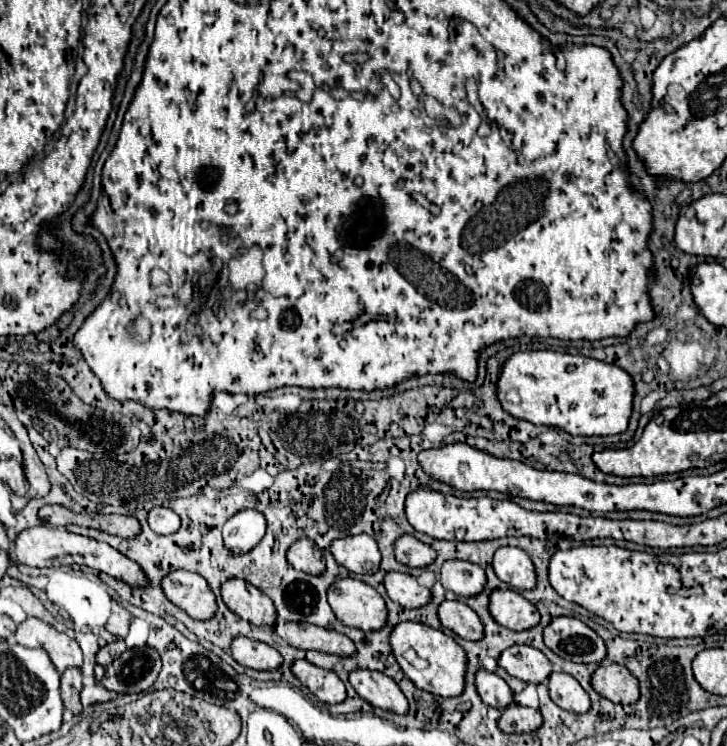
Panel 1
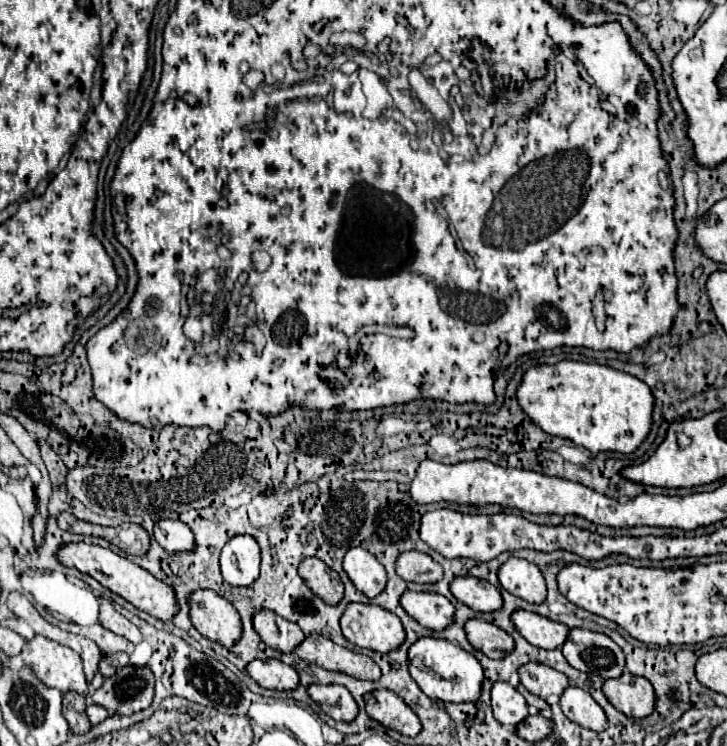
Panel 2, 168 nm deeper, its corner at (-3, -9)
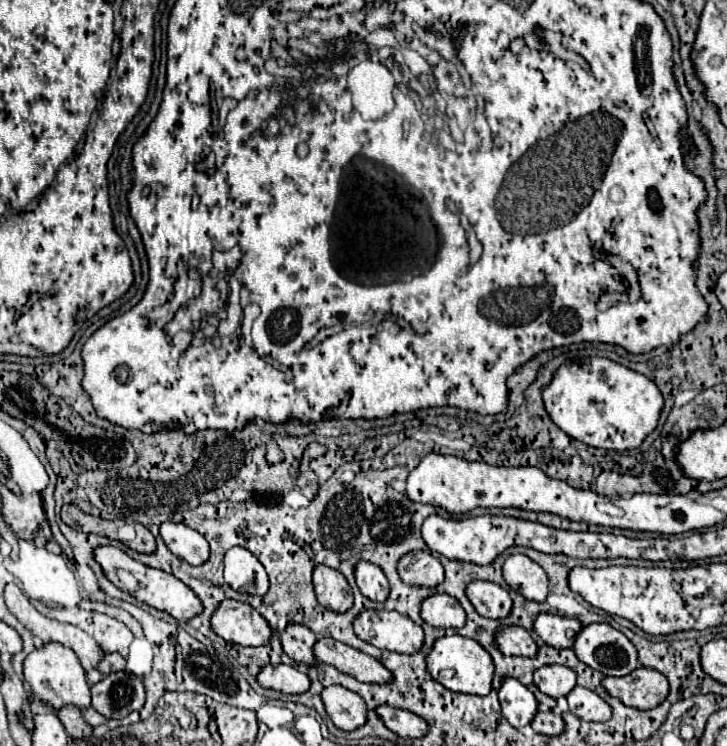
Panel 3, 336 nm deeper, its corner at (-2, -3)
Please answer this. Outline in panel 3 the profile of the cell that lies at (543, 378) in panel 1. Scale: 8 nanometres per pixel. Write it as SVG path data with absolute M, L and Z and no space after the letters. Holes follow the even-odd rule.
M589 358L585 362L565 362L555 372L555 378L543 390L545 408L557 426L575 440L581 440L595 448L605 450L631 450L639 448L641 442L657 428L657 420L663 410L663 396L659 388L643 374L629 370L607 358Z

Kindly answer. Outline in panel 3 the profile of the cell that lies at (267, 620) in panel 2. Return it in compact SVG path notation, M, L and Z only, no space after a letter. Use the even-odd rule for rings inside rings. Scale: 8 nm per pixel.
M287 626L281 634L283 650L289 658L293 658L297 664L315 666L317 658L313 654L313 646L317 642L317 636L307 626Z

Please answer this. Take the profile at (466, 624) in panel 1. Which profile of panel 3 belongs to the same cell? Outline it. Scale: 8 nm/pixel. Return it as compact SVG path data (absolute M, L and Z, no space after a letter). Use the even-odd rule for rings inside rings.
M501 626L501 630L497 632L495 638L499 650L505 656L527 656L533 658L537 654L537 640L525 630L525 628L517 628L517 626Z

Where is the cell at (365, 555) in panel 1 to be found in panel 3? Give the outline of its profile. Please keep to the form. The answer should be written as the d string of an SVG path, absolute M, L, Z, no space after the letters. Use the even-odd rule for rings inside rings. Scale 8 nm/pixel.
M359 562L355 566L357 586L363 596L373 602L385 602L389 596L389 584L383 570L371 562Z

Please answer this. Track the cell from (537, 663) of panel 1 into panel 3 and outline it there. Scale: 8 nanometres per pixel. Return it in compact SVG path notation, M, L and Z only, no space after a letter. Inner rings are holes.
M551 664L551 666L541 666L535 672L533 684L543 694L547 694L551 698L561 698L561 696L567 696L573 690L573 686L577 684L575 680L577 680L577 676L575 676L575 672L571 668Z

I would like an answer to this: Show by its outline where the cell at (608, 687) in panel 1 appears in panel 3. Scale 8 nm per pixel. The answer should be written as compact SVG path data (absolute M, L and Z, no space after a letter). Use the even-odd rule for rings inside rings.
M637 668L621 678L603 678L603 688L625 706L649 710L659 706L669 694L667 678L653 668Z

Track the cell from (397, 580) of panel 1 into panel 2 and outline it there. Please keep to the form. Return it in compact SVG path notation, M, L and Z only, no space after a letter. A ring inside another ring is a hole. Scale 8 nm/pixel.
M404 592L400 598L402 608L412 616L420 626L430 630L442 630L450 624L454 606L448 598L434 592Z

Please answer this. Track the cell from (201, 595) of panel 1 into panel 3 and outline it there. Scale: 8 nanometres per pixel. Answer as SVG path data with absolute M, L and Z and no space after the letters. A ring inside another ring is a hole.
M225 600L211 618L213 630L227 642L241 646L263 646L271 640L269 622L247 602Z

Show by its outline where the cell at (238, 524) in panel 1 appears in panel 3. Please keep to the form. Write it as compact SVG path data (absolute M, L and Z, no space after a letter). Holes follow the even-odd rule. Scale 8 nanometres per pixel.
M241 546L225 554L225 582L243 594L265 596L269 590L269 578L263 564Z

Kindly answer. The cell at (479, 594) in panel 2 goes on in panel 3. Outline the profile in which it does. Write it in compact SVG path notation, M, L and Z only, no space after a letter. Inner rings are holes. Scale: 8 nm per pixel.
M471 582L469 584L469 600L475 606L475 610L485 618L507 618L511 614L513 602L507 590L503 590L499 584L493 582Z

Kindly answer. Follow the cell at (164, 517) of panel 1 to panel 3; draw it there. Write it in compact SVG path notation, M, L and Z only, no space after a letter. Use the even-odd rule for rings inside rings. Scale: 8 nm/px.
M161 524L161 538L177 558L189 562L191 566L201 566L209 560L209 542L185 524Z

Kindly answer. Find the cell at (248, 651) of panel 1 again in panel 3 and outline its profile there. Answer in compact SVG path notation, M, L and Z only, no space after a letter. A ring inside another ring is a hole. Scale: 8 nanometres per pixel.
M285 664L265 666L261 674L257 676L257 680L263 688L271 688L283 694L303 694L311 686L309 676L305 672L301 672L295 666L285 666Z

